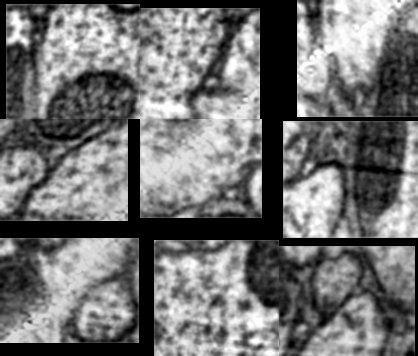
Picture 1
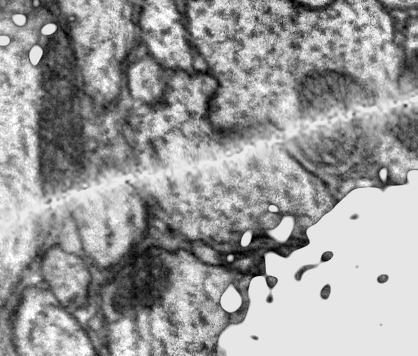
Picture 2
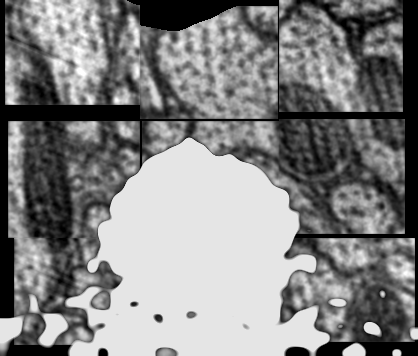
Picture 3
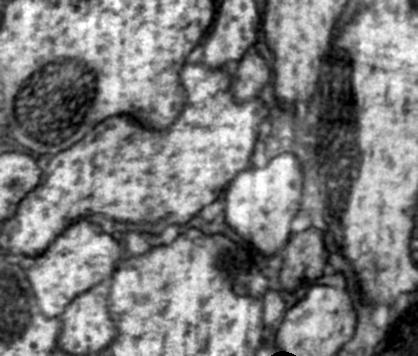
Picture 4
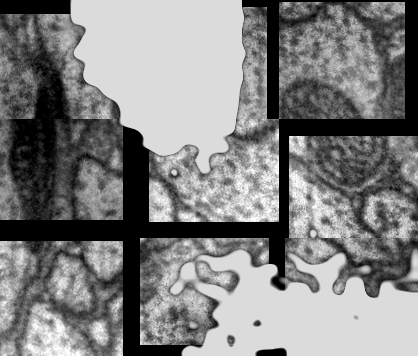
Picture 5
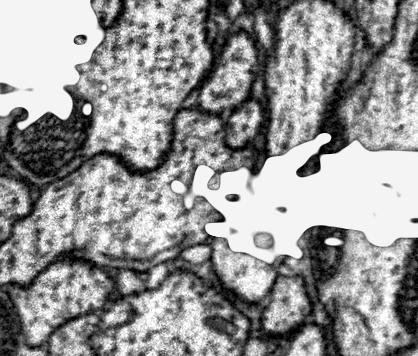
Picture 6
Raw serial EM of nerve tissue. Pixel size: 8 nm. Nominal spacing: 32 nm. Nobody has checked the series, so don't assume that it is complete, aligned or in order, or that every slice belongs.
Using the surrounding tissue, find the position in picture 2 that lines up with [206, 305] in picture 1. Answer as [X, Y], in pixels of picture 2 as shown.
[206, 317]

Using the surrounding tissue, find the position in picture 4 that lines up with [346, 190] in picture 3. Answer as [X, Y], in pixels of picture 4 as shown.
[20, 161]

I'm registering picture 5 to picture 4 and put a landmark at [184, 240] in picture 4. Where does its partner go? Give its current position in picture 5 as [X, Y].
[193, 248]

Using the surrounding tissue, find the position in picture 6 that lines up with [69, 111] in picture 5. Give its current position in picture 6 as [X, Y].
[316, 122]

